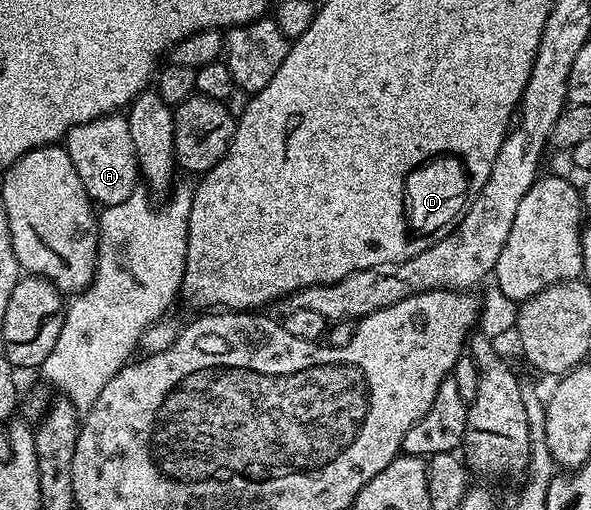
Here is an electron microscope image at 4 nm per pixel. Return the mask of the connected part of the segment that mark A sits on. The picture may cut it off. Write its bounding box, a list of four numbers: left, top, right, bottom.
[66,114,140,208]

